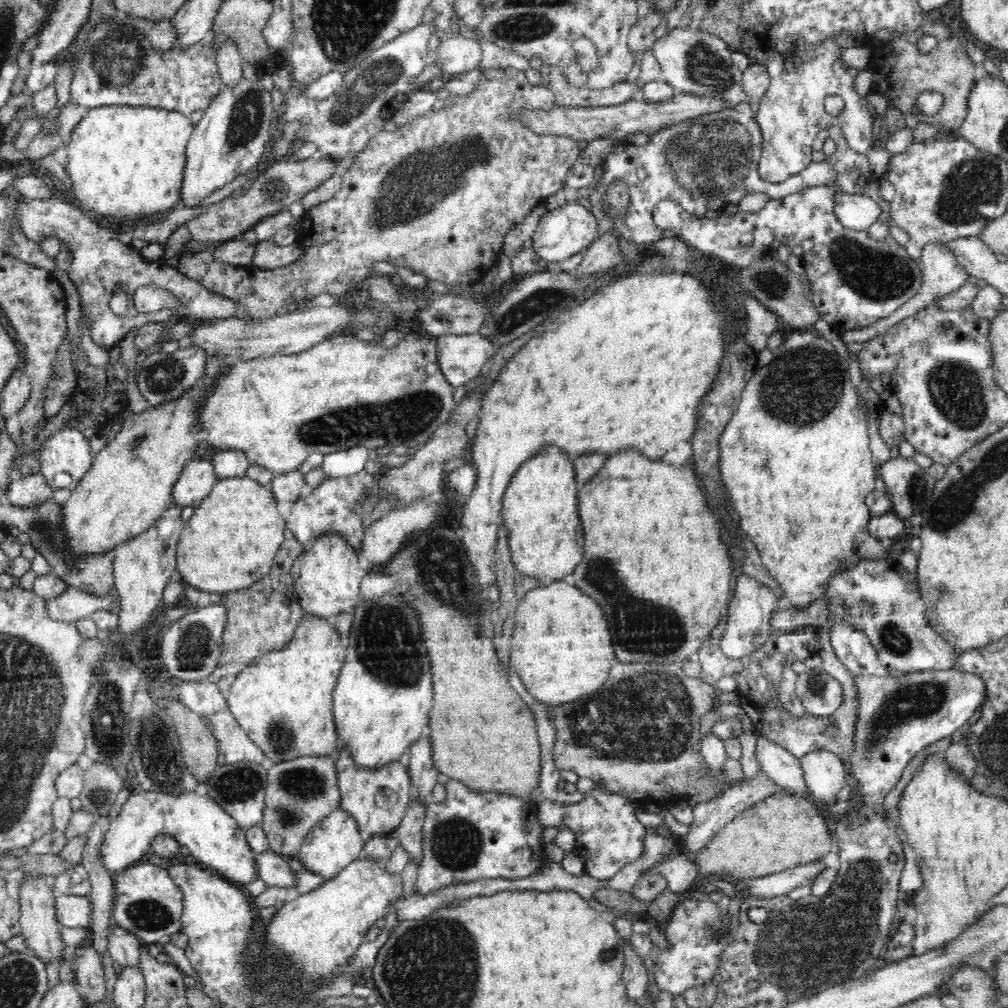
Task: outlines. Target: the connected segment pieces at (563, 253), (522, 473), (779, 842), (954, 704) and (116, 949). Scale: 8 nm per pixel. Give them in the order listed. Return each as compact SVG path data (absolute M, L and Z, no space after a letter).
M567 202L563 206L546 212L531 236L532 249L546 262L560 262L588 247L593 241L599 224L591 212L582 207L580 203Z
M544 446L532 458L525 460L519 469L512 475L506 492L504 493L501 518L508 527L510 535L510 551L520 575L531 578L542 578L541 586L549 586L553 581L562 580L566 575L572 575L578 566L578 562L584 556L584 526L580 518L578 492L581 485L585 485L589 479L600 470L607 461L606 454L594 452L594 454L574 456L574 464L568 456L568 452L560 450L558 446Z
M787 792L778 793L758 801L748 810L743 810L732 822L720 829L709 839L696 854L700 872L708 875L729 875L738 880L748 881L769 874L776 874L795 866L805 865L818 860L830 852L832 846L832 832L828 828L830 822L823 808L810 797L798 797L796 794Z
M956 667L948 670L925 670L904 674L888 674L886 676L874 676L874 675L856 675L856 687L859 688L859 702L860 710L858 710L858 722L856 722L856 736L854 736L854 743L856 743L856 748L854 748L854 754L852 754L852 773L846 774L846 779L848 779L848 786L846 786L845 798L848 801L847 794L851 792L851 782L856 781L856 785L860 788L860 794L864 795L864 806L860 806L859 813L855 814L855 818L860 818L860 814L865 817L868 813L876 810L877 807L882 806L882 801L890 792L890 790L895 786L895 784L900 780L900 776L907 764L926 746L940 740L941 738L946 738L951 734L954 734L958 728L962 728L964 724L967 724L968 720L972 718L976 708L982 706L986 702L987 698L987 688L986 681L980 677L980 675L970 671L958 670Z
M117 923L110 926L112 934L107 942L107 950L114 962L118 962L123 968L141 968L141 954L139 938L127 930L120 928Z

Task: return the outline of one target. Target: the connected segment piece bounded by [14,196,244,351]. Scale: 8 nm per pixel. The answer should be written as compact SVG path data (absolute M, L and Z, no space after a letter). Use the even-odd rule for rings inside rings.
M52 196L52 199L38 200L22 197L19 198L17 205L14 210L14 221L26 238L39 244L46 239L57 238L60 244L66 244L72 249L74 262L68 270L68 275L82 295L82 312L88 316L90 336L94 344L104 350L110 350L132 328L141 328L148 323L159 325L165 320L186 316L191 322L196 320L222 322L244 314L244 308L239 302L208 290L198 281L184 275L177 267L167 265L162 258L157 261L145 260L137 244L121 243L118 239L119 232L98 226L86 218L79 208L73 207L72 203L66 200L56 199L55 196ZM116 284L122 284L128 292L128 311L123 315L114 314L108 307L112 288ZM151 284L170 290L180 301L180 306L174 310L160 310L154 314L138 312L134 302L135 292L141 286Z

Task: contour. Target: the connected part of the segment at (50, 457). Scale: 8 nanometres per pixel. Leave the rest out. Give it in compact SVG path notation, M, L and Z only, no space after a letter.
M74 428L56 432L52 438L44 442L40 451L42 451L39 463L41 473L55 489L54 476L58 472L70 474L71 484L76 486L93 463L90 441Z

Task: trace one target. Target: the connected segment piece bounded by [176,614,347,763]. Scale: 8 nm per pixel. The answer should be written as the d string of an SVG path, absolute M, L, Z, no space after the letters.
M310 614L303 618L296 631L293 632L292 638L289 638L289 641L280 650L268 651L266 654L260 655L248 668L237 674L227 700L214 679L196 682L182 681L178 684L176 695L179 696L183 706L203 718L229 708L246 734L274 763L308 755L329 755L336 752L340 744L334 722L332 694L346 653L347 647L340 638L340 632L336 631L335 627L326 619Z

